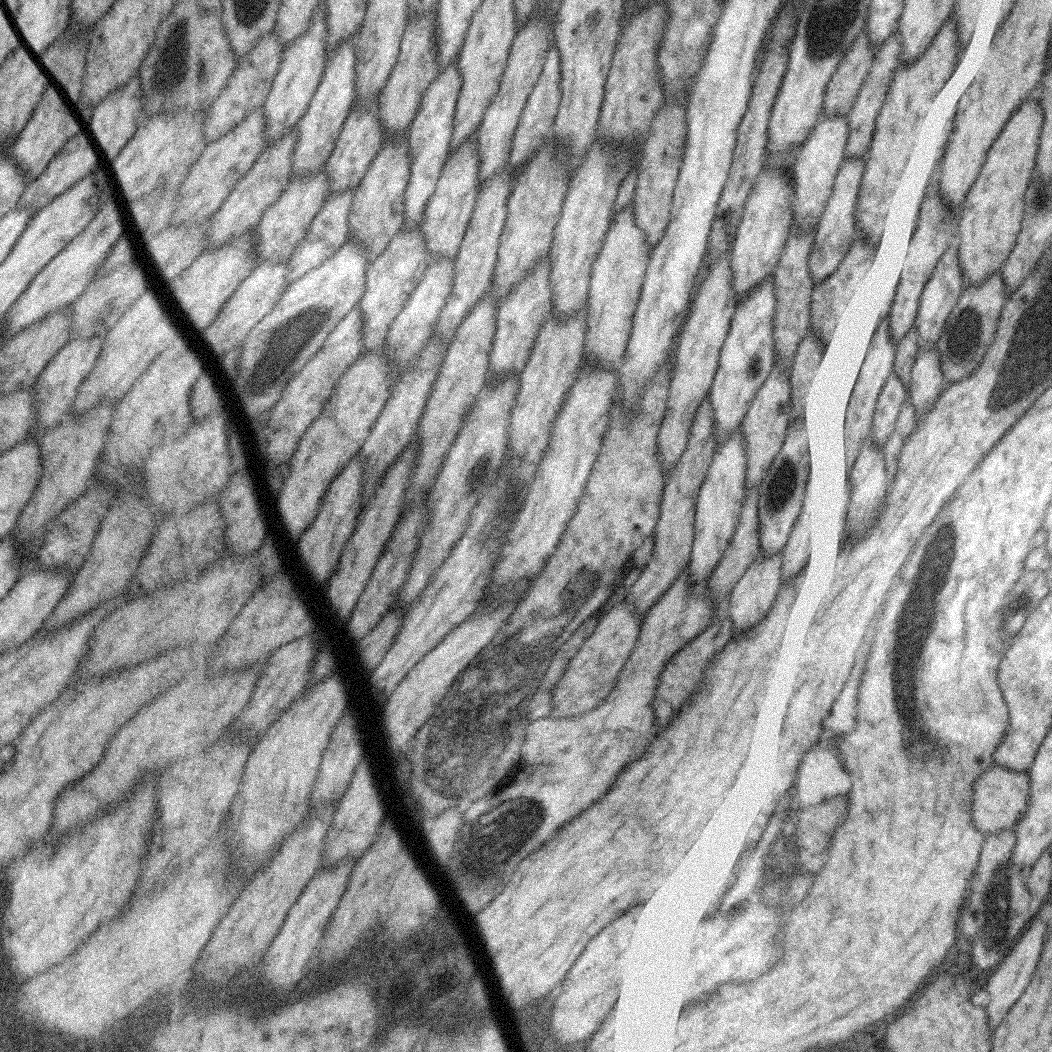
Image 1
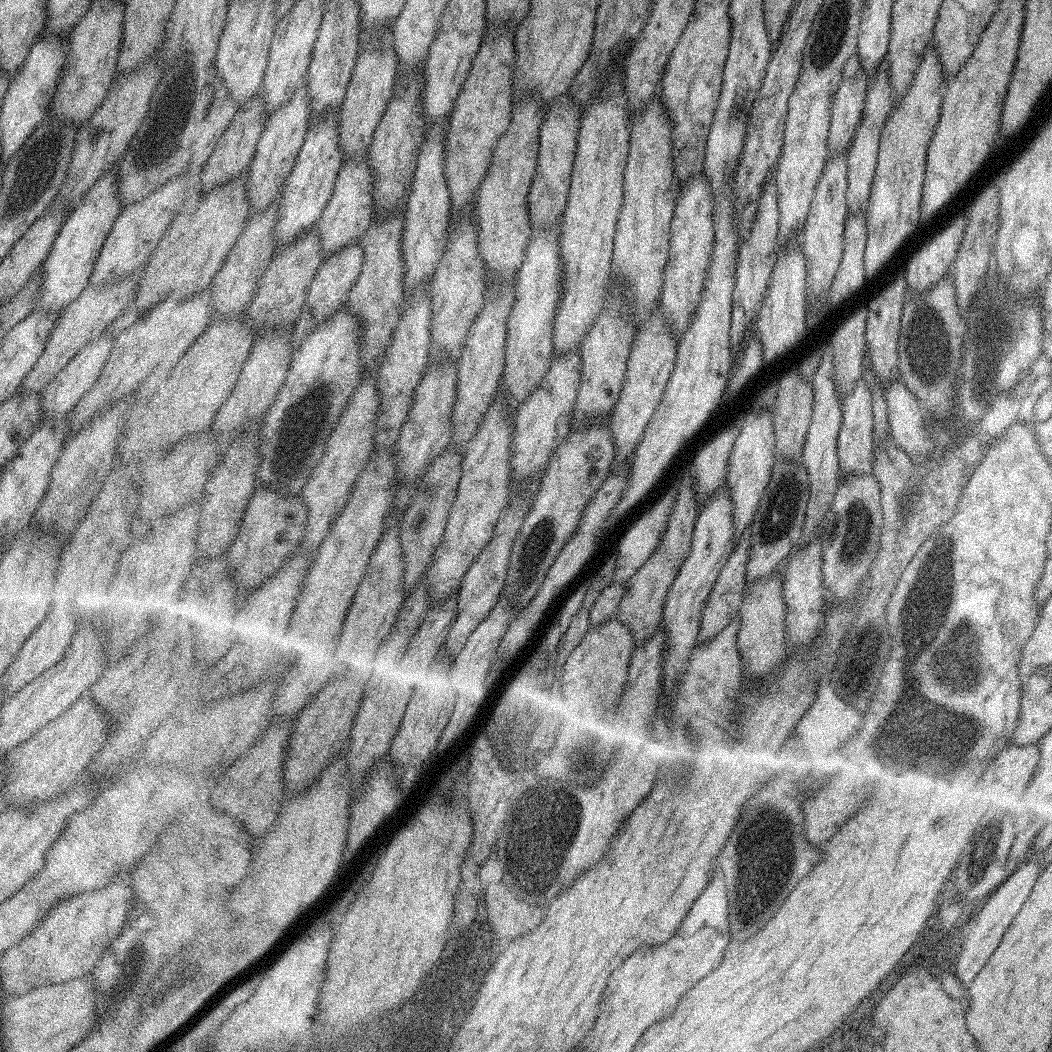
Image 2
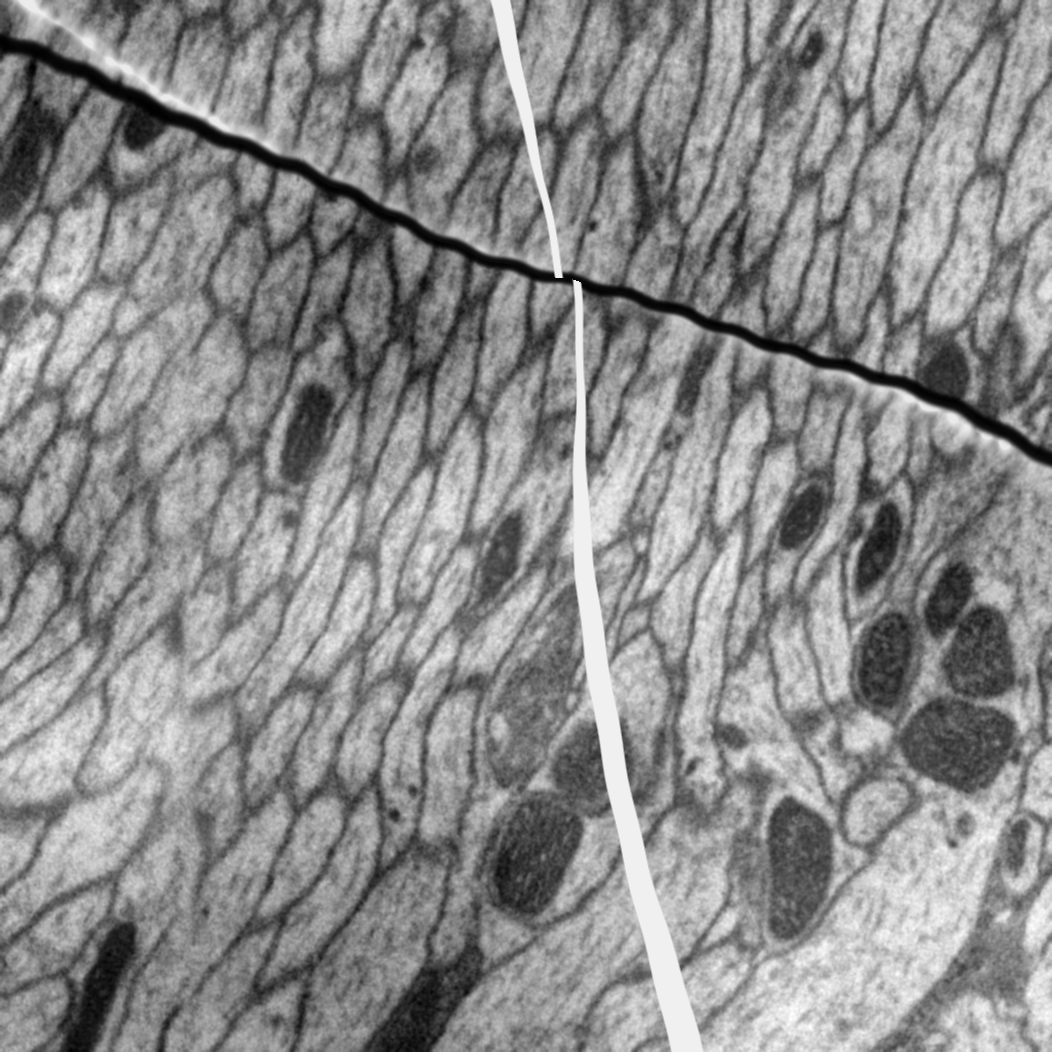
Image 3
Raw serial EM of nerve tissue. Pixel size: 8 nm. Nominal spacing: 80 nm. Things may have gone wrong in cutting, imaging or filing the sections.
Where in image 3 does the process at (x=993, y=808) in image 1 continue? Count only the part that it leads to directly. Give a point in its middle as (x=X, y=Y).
(x=1049, y=792)

